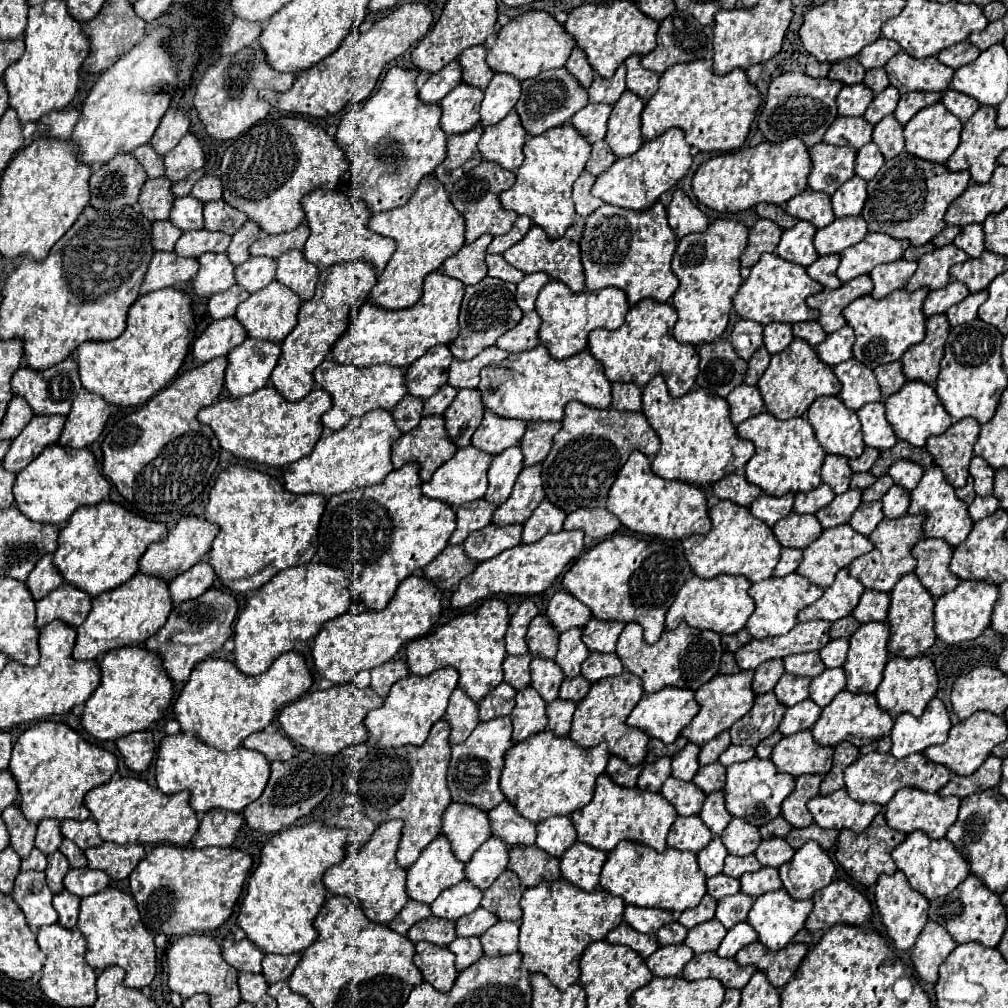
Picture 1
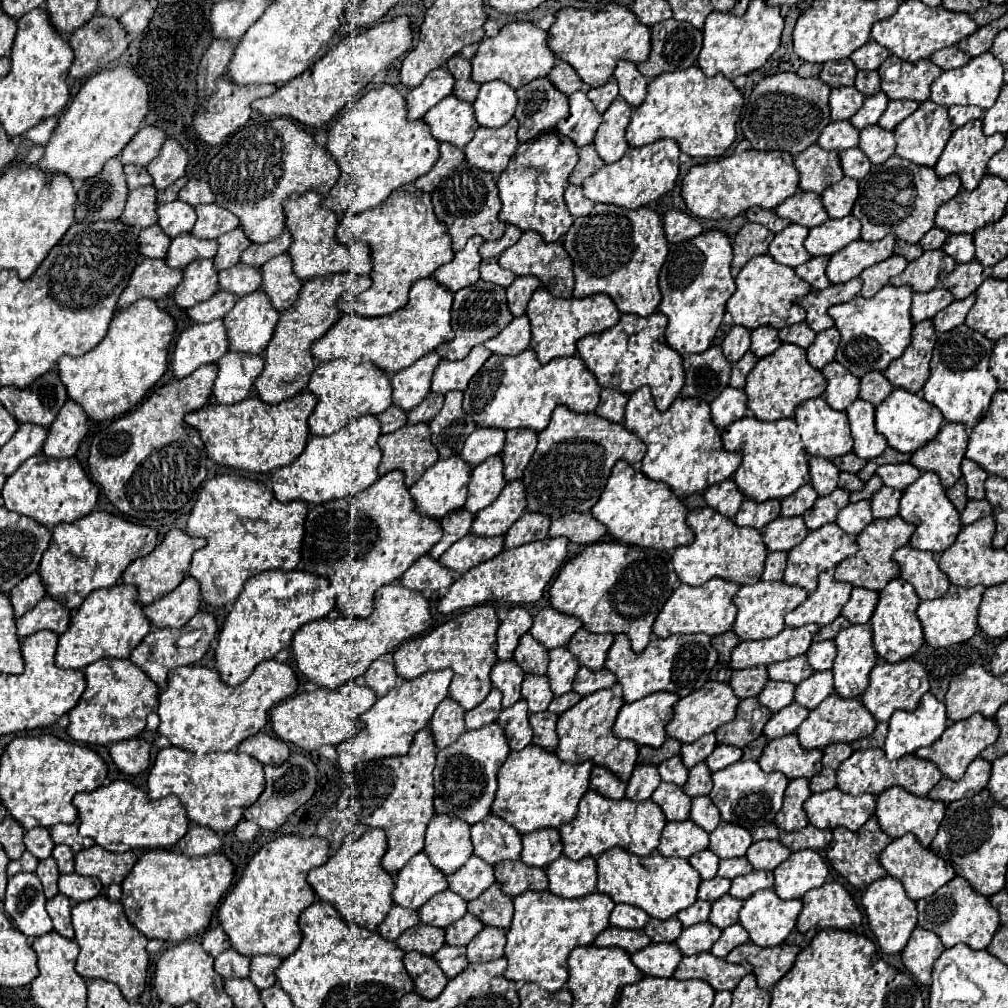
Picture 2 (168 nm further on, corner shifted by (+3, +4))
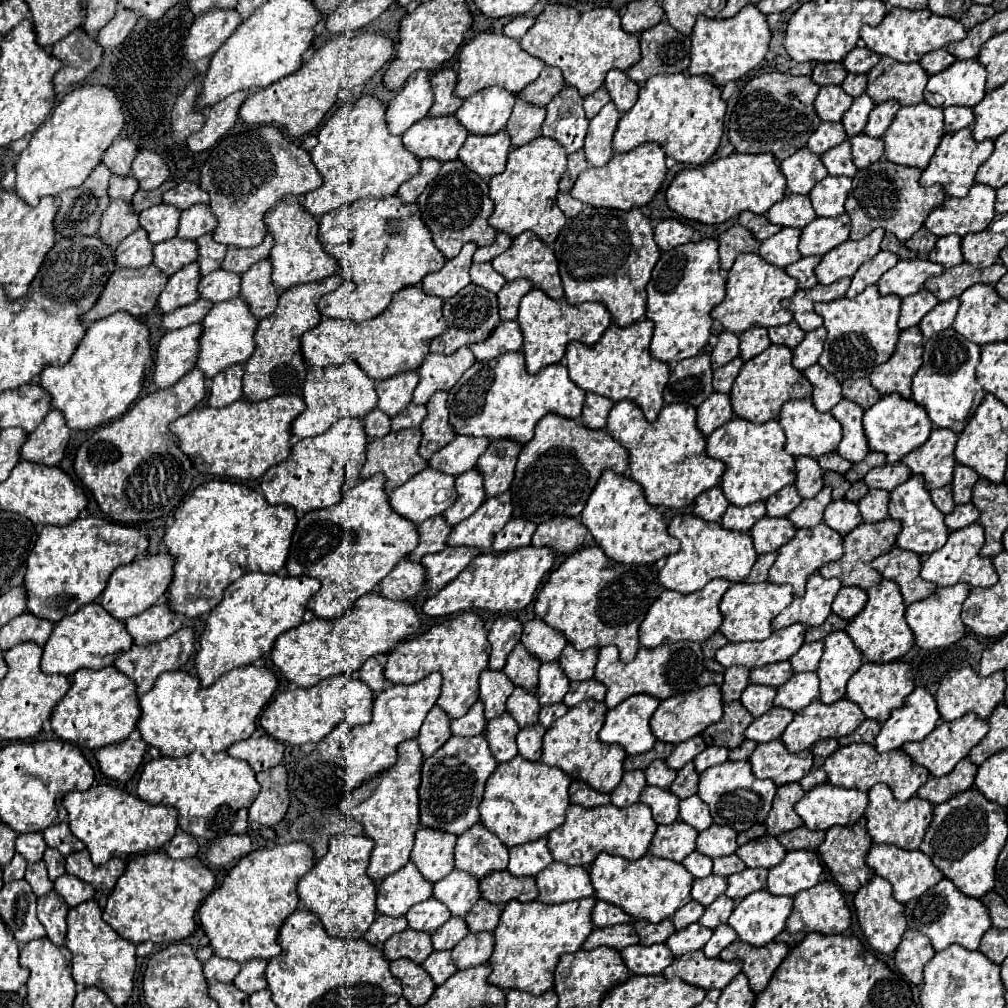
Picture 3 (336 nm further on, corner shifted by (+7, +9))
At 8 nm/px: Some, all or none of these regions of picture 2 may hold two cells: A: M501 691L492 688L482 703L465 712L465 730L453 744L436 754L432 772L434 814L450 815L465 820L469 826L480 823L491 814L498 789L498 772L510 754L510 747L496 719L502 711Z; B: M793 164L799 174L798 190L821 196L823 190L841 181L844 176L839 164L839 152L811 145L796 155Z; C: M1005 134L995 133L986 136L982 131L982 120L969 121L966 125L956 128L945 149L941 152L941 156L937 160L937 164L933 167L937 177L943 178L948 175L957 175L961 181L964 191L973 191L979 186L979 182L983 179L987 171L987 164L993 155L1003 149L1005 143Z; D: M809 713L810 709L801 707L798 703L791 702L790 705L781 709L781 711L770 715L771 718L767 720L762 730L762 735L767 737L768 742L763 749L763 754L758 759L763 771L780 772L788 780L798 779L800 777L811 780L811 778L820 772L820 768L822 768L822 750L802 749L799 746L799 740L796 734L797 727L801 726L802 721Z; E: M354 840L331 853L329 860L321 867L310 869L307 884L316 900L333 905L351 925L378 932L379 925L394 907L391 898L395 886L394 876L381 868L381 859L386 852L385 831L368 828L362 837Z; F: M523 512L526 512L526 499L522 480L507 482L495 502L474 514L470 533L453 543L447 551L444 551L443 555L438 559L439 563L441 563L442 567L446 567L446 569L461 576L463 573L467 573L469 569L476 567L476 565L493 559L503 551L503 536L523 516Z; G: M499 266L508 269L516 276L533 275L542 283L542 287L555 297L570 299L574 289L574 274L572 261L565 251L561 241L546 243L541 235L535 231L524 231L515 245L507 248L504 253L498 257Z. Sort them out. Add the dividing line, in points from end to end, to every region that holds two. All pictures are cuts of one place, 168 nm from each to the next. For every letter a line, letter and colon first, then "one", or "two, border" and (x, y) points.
A: two, border (495, 722), (485, 724), (473, 730), (466, 730)
B: one
C: one
D: two, border (795, 734), (790, 732), (768, 740)
E: one
F: two, border (470, 533), (479, 536), (502, 536)
G: one

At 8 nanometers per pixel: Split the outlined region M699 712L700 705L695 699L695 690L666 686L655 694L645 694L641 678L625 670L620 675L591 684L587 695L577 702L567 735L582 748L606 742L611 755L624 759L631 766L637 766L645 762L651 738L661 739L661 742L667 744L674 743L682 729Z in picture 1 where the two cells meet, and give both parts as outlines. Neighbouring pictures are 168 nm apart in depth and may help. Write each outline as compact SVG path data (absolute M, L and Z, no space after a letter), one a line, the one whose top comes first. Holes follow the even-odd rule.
M627 670L615 677L591 684L587 695L577 702L572 726L567 735L582 748L595 747L606 742L611 755L624 759L631 766L642 764L645 762L647 745L651 738L644 731L628 726L627 719L644 694L641 678Z
M666 686L655 694L644 694L627 719L628 726L642 730L650 738L661 739L661 742L674 743L680 733L700 712L700 705L695 699L695 690Z

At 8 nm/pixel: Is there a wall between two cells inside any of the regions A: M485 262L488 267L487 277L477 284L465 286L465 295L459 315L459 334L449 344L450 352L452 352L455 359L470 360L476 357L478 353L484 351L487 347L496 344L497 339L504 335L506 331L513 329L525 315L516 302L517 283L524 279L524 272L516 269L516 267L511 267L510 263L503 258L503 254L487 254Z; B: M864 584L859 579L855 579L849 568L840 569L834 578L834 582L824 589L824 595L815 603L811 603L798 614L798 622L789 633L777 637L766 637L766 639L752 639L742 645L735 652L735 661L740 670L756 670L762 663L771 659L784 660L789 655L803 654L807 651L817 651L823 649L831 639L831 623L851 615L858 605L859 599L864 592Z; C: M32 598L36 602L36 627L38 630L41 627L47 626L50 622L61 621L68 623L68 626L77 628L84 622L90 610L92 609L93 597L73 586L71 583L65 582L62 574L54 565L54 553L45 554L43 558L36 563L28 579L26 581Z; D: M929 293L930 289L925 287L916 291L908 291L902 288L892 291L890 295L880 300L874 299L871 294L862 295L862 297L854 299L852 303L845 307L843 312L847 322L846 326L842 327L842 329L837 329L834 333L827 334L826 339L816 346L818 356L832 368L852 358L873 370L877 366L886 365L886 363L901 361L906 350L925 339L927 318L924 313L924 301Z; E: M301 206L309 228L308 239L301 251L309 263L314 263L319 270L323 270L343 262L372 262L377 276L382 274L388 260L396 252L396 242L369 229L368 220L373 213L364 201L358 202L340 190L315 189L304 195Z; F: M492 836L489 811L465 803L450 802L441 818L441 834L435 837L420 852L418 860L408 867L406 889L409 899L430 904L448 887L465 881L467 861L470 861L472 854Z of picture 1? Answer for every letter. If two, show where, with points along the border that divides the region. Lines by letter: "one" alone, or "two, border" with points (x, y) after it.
A: two, border (487, 276), (497, 277), (516, 284)
B: two, border (799, 622), (823, 618), (830, 623)
C: two, border (64, 582), (50, 590), (37, 601)
D: two, border (846, 324), (855, 335), (855, 341), (852, 344), (853, 357)
E: one
F: two, border (441, 834), (448, 840), (451, 851), (461, 861), (466, 863)

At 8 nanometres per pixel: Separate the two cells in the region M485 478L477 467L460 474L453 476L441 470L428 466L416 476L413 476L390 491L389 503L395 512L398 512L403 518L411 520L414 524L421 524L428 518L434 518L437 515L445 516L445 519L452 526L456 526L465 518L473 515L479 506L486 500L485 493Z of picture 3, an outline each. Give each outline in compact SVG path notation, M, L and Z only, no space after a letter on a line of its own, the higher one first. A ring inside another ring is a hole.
M428 466L390 491L389 503L395 512L414 524L442 515L457 497L456 477Z
M477 467L456 476L455 488L457 497L453 506L443 512L443 516L449 524L456 526L465 518L473 515L479 506L486 500L485 478Z

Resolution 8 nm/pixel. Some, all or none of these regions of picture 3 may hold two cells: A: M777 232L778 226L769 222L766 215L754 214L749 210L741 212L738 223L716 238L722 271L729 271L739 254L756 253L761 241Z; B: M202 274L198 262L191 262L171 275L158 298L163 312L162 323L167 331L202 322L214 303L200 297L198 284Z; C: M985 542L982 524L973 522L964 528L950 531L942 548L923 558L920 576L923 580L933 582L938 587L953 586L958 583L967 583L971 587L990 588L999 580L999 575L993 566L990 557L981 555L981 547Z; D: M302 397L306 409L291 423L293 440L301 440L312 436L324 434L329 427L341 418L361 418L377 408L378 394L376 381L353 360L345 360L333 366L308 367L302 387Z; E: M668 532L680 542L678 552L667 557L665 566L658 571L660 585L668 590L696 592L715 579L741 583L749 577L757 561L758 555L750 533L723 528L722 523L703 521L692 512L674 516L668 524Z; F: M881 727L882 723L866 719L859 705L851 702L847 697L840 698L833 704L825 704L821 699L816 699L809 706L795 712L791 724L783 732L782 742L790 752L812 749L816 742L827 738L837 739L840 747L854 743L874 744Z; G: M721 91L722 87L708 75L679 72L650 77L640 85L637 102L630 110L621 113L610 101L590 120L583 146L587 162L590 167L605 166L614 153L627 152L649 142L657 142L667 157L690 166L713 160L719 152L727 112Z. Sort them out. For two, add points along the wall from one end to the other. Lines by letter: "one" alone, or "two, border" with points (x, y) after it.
A: two, border (738, 222), (740, 225), (744, 225), (760, 241)
B: two, border (200, 297), (191, 303), (176, 307), (164, 314)
C: one
D: one
E: one
F: two, border (866, 719), (852, 732), (837, 739)
G: two, border (622, 113), (616, 123), (612, 137), (612, 150), (614, 152)

